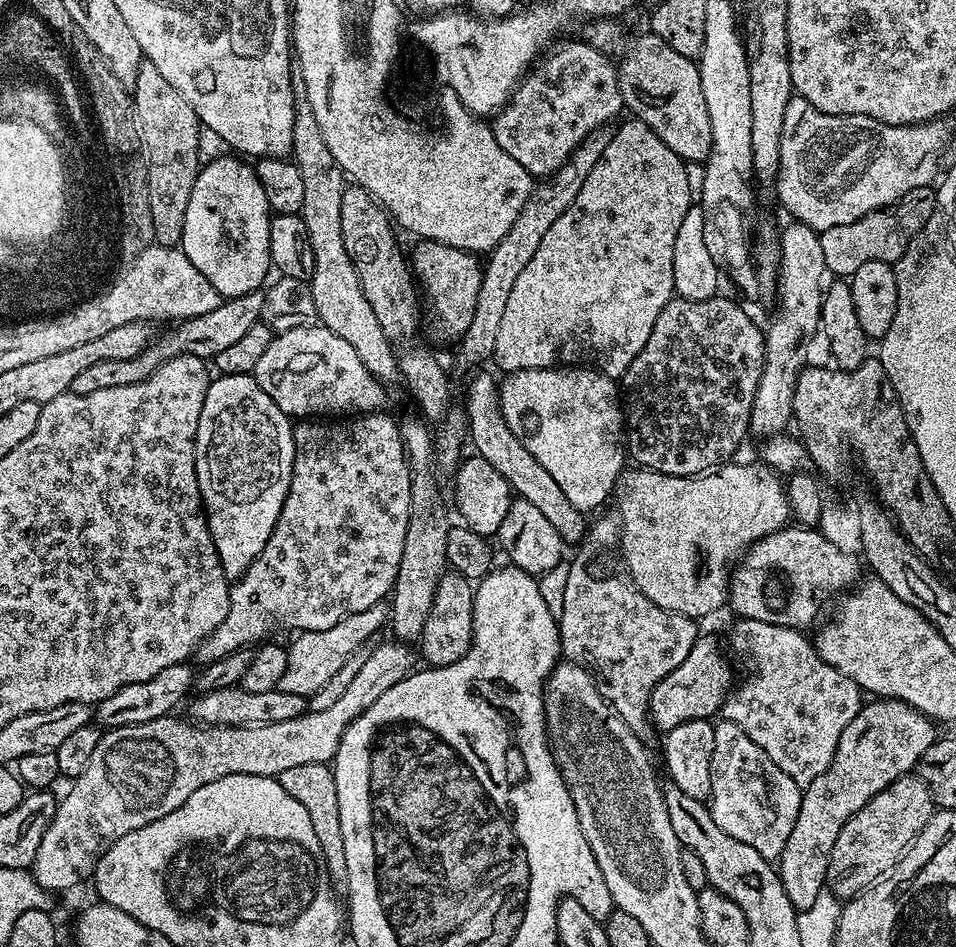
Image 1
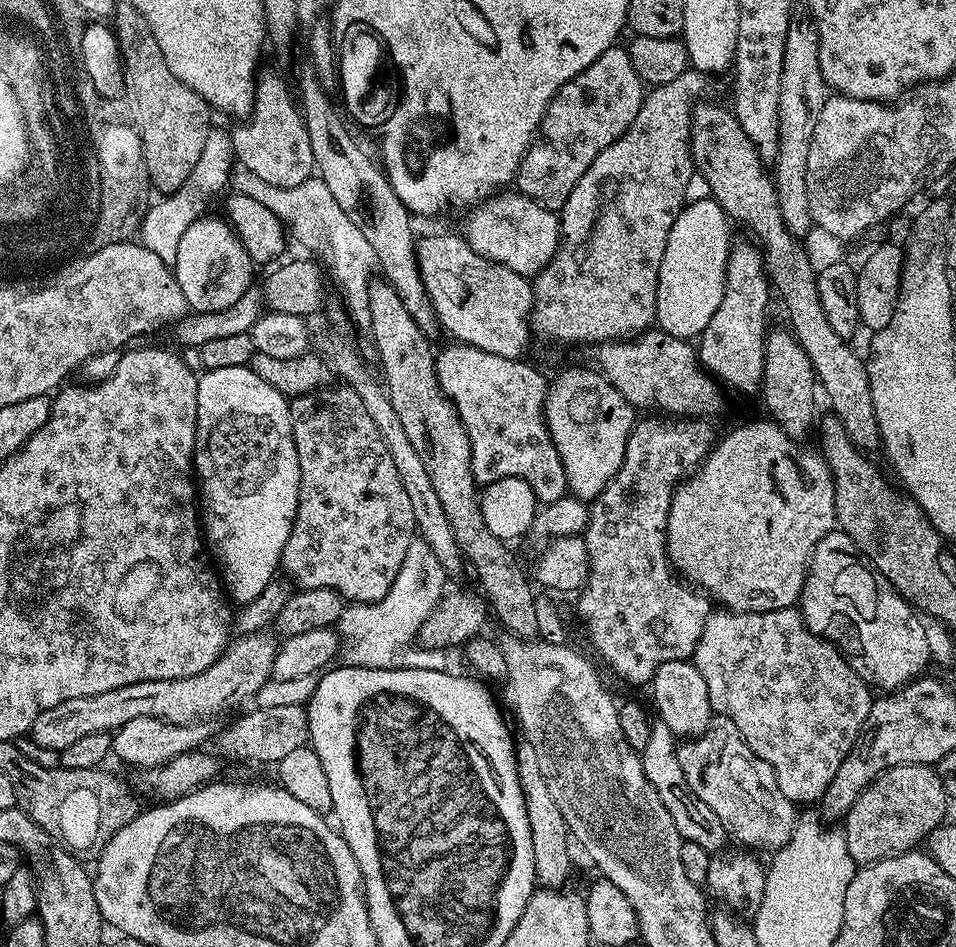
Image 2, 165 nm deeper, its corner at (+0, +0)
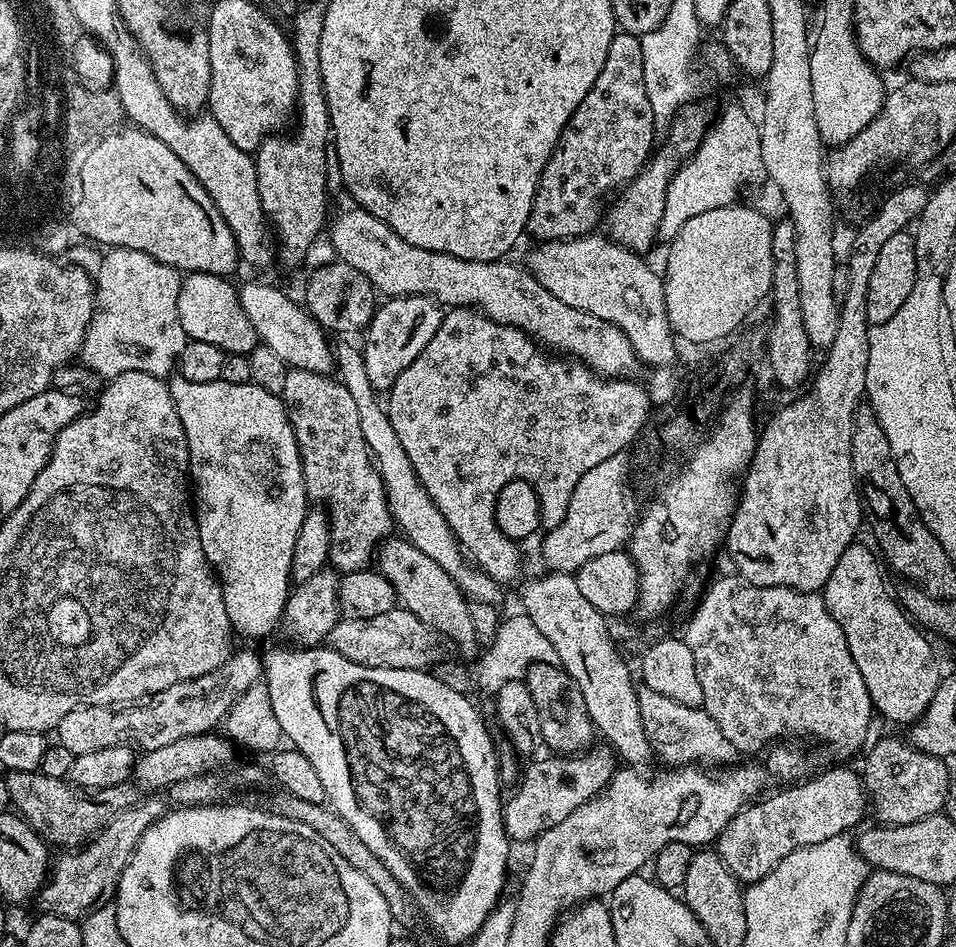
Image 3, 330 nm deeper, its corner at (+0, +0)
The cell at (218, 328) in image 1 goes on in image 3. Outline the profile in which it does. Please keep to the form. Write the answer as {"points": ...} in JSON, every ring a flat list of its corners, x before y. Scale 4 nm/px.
{"points":[[335,262,336,264,324,264,312,277,308,280,308,285,304,288,303,307,309,316,313,316,320,323,320,327,329,333,344,332,340,334,352,334,348,332,363,333,367,329,372,315,378,307,378,293,376,287,370,282,370,278,366,278,366,274,362,274,362,270,354,270,354,266,343,262]]}

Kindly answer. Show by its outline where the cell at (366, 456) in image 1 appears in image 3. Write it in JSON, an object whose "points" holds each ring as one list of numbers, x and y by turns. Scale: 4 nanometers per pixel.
{"points":[[289,368,282,399,298,442,304,492,324,509,332,527,331,567,340,574,360,572,373,563,378,549,393,535,394,521,384,483,362,438,358,402,335,375,301,368]]}

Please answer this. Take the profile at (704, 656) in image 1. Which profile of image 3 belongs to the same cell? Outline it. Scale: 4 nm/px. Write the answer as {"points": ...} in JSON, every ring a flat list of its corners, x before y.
{"points":[[607,742,597,743,588,751,574,756,548,754,545,757,545,760,536,760,529,768,527,765,523,769,522,775,514,788,516,793,509,800,507,797,503,801,504,830,513,841,535,841,540,833,550,830,550,826,558,826,558,822,563,822,567,816,574,814,574,810,578,810,578,806,582,806,587,800,593,800,612,781,612,775,616,773,618,767,618,757]]}

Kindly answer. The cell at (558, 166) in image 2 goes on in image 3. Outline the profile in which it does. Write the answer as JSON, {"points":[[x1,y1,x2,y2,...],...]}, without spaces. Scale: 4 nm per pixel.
{"points":[[617,31,616,37,610,42,602,74,598,74,594,86,590,86,590,94,582,98,570,122,566,122,560,140,542,170,538,190,532,199,532,213,527,226,527,231,533,232,537,236,535,238,537,241,574,240,577,236,595,233,596,223,599,220,601,223,602,213,605,211,610,194,629,184,648,163,654,151,652,139,656,136,657,121,650,110,650,98,646,98,643,65,640,37,629,32]]}

